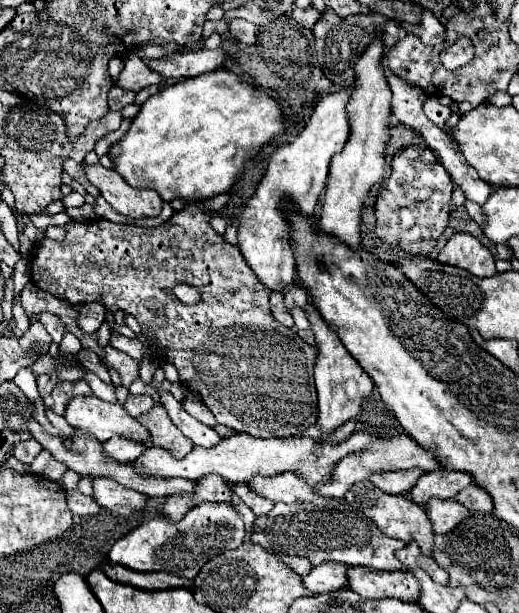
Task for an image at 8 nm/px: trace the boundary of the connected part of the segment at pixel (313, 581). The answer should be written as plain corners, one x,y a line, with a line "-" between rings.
322,562
320,566
314,566
310,574
302,578
304,586
310,592
334,592
340,588
346,588
346,566
338,562

